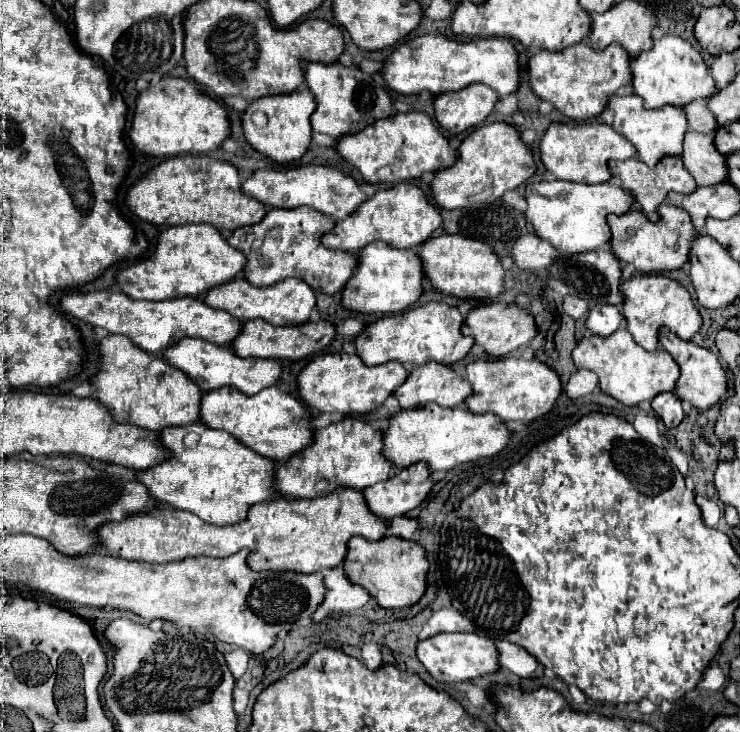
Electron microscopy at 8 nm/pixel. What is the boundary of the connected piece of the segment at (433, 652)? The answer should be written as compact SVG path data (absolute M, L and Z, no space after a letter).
M440 632L418 642L418 660L438 682L464 682L498 670L494 640L470 632Z

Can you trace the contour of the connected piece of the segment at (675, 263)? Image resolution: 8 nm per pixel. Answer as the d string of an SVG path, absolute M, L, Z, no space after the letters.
M664 202L664 204L660 204L658 214L660 214L658 222L650 222L640 210L630 210L622 216L610 214L606 218L608 226L612 230L612 238L608 242L610 250L614 252L614 256L620 262L632 264L636 268L636 272L642 272L642 274L654 274L654 272L662 272L662 270L678 270L688 260L690 242L696 236L686 212Z

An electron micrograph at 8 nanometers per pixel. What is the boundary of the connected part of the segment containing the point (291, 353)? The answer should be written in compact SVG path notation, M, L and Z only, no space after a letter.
M248 320L242 324L242 330L232 342L232 350L240 358L276 358L276 360L300 360L308 358L316 352L320 352L324 346L328 346L336 336L336 330L330 322L320 320L318 324L306 322L298 326L272 326L266 320Z

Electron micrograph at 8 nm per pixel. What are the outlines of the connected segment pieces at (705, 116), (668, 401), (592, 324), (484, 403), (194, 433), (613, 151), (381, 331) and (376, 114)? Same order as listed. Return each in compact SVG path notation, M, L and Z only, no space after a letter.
M694 100L694 104L686 104L686 108L682 108L682 110L686 112L690 130L712 134L718 128L714 114L706 108L706 100Z
M662 392L662 394L654 396L652 410L662 418L666 428L676 428L684 418L680 400L674 396L674 392Z
M604 304L604 306L596 306L588 312L586 318L586 328L592 334L600 334L600 336L610 336L612 332L616 332L622 326L622 312L620 308L612 306L612 304Z
M506 358L506 360L480 360L466 366L466 378L472 384L472 394L464 400L464 408L470 412L492 412L500 420L520 420L530 422L552 410L562 382L558 374L540 360Z
M202 422L186 424L186 426L168 426L162 432L158 432L162 446L168 450L168 458L160 464L138 470L136 482L142 482L150 496L158 500L158 504L170 504L178 510L188 510L210 524L236 524L238 520L246 518L246 512L252 504L264 502L272 496L272 474L274 474L274 462L252 452L250 448L242 446L234 436L222 430L212 430L204 426Z
M552 122L544 136L540 138L540 160L544 168L556 180L572 180L584 184L598 184L610 180L608 162L610 160L626 160L634 156L634 146L618 132L614 132L608 124L564 124Z
M428 302L424 306L410 308L394 316L384 316L368 324L354 340L356 354L366 366L378 366L390 360L396 360L406 366L420 366L430 360L436 360L440 364L450 366L462 360L474 344L472 336L460 334L462 322L464 316L456 308L442 302Z
M304 62L304 80L316 98L316 110L310 116L314 132L322 132L332 138L356 134L368 124L394 114L386 86L376 76L364 74L360 68L346 68L340 62Z

